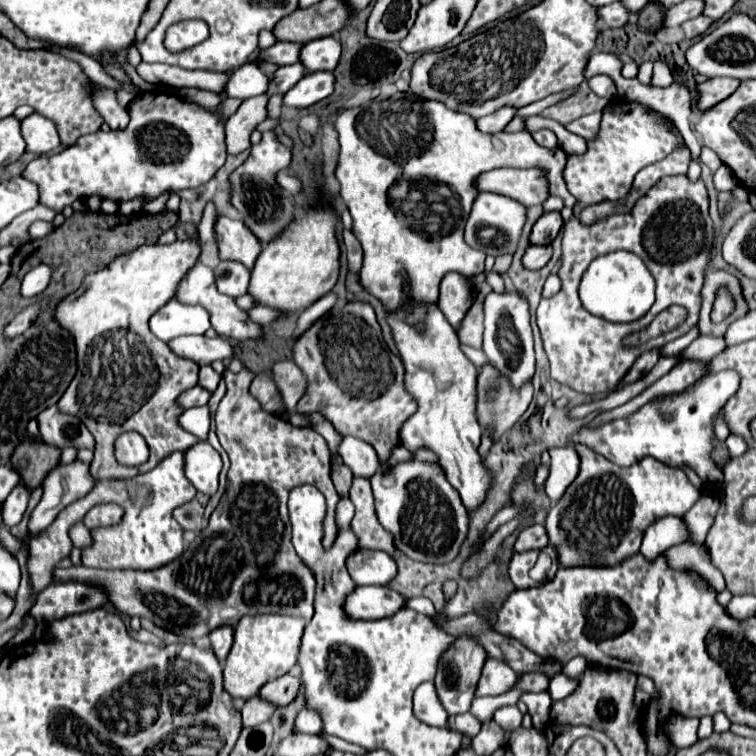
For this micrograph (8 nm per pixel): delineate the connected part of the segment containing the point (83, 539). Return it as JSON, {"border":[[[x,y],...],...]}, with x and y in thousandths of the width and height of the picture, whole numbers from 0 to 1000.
{"border":[[[99,693],[99,698],[94,698],[94,714],[97,714],[97,720],[104,728],[110,728],[110,725],[115,725],[115,722],[123,720],[120,704],[112,698],[112,693]]]}

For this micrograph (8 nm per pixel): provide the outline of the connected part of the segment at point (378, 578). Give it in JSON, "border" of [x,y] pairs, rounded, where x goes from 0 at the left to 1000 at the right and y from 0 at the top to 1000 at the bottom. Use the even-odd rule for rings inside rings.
{"border":[[[472,728],[459,738],[459,754],[475,775],[509,775],[525,762],[525,746],[520,735],[501,728]]]}

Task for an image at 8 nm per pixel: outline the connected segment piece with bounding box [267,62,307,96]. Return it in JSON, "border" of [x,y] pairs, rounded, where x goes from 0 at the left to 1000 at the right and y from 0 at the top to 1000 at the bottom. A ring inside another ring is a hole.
{"border":[[[398,82],[382,85],[382,87],[372,87],[372,90],[364,95],[361,108],[356,111],[353,127],[361,127],[361,124],[366,124],[366,122],[372,122],[372,124],[382,122],[403,98],[406,98],[406,93],[403,93],[403,87],[401,87]]]}

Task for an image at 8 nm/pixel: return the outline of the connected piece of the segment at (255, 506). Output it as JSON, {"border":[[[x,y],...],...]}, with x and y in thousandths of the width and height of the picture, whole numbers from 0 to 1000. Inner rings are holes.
{"border":[[[321,487],[308,495],[306,489],[295,489],[295,503],[300,508],[300,519],[290,532],[284,545],[287,579],[292,590],[300,595],[306,619],[300,627],[300,648],[292,659],[290,669],[276,685],[276,696],[266,701],[263,709],[255,712],[250,725],[231,738],[229,743],[189,757],[189,754],[126,754],[112,749],[94,749],[89,754],[73,751],[70,770],[110,770],[134,778],[142,786],[142,794],[157,812],[184,815],[205,823],[208,828],[226,833],[231,839],[247,844],[266,844],[266,807],[271,802],[271,839],[276,839],[284,828],[313,825],[327,812],[380,812],[396,815],[403,823],[414,817],[414,786],[417,786],[417,765],[411,754],[396,741],[390,725],[385,720],[385,690],[380,688],[380,656],[390,643],[411,640],[417,643],[433,661],[433,683],[427,690],[426,722],[430,728],[439,724],[446,712],[446,651],[435,632],[435,595],[427,577],[422,577],[411,566],[385,566],[380,556],[369,550],[353,548],[345,534],[329,521],[329,508],[335,503],[335,492]],[[345,788],[353,788],[353,799],[345,799]]]}

